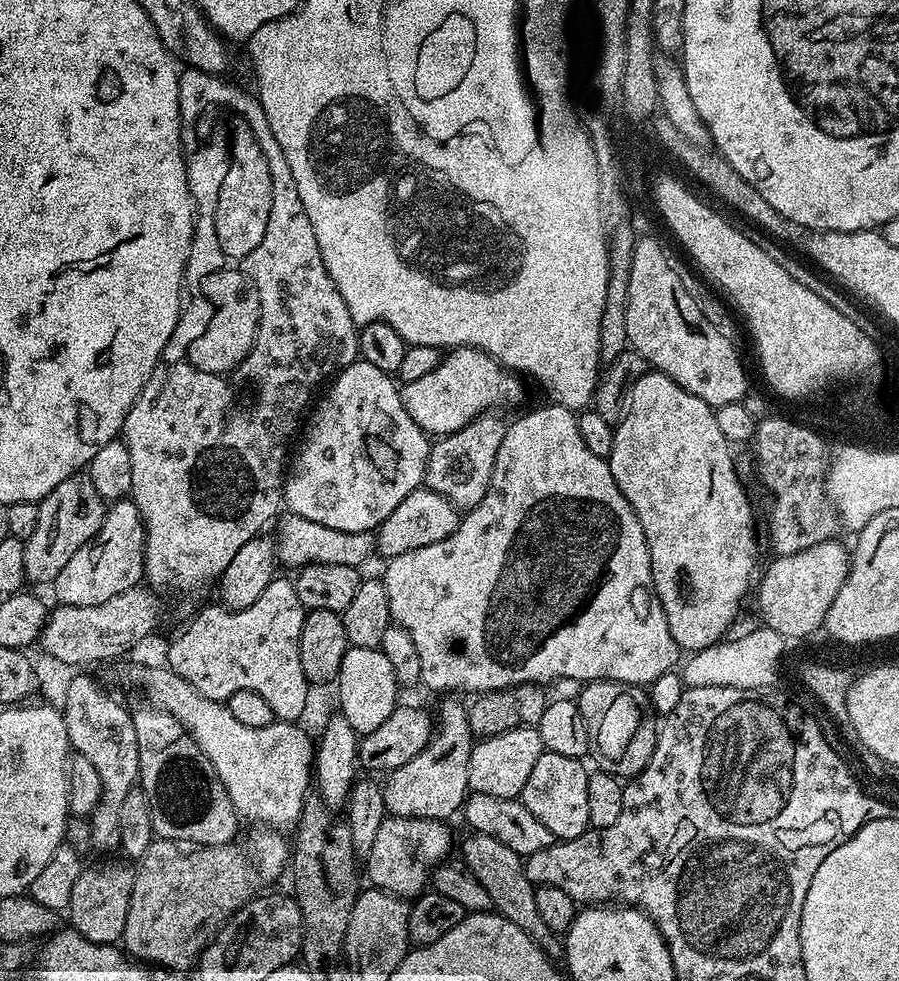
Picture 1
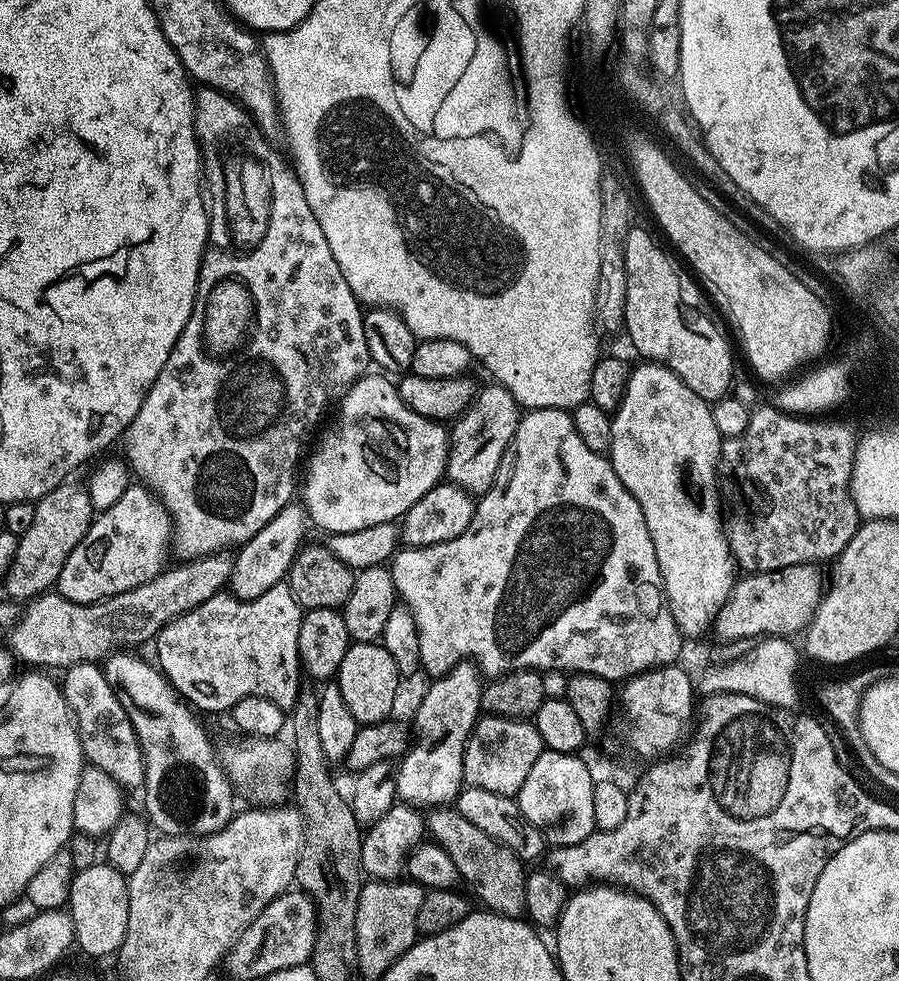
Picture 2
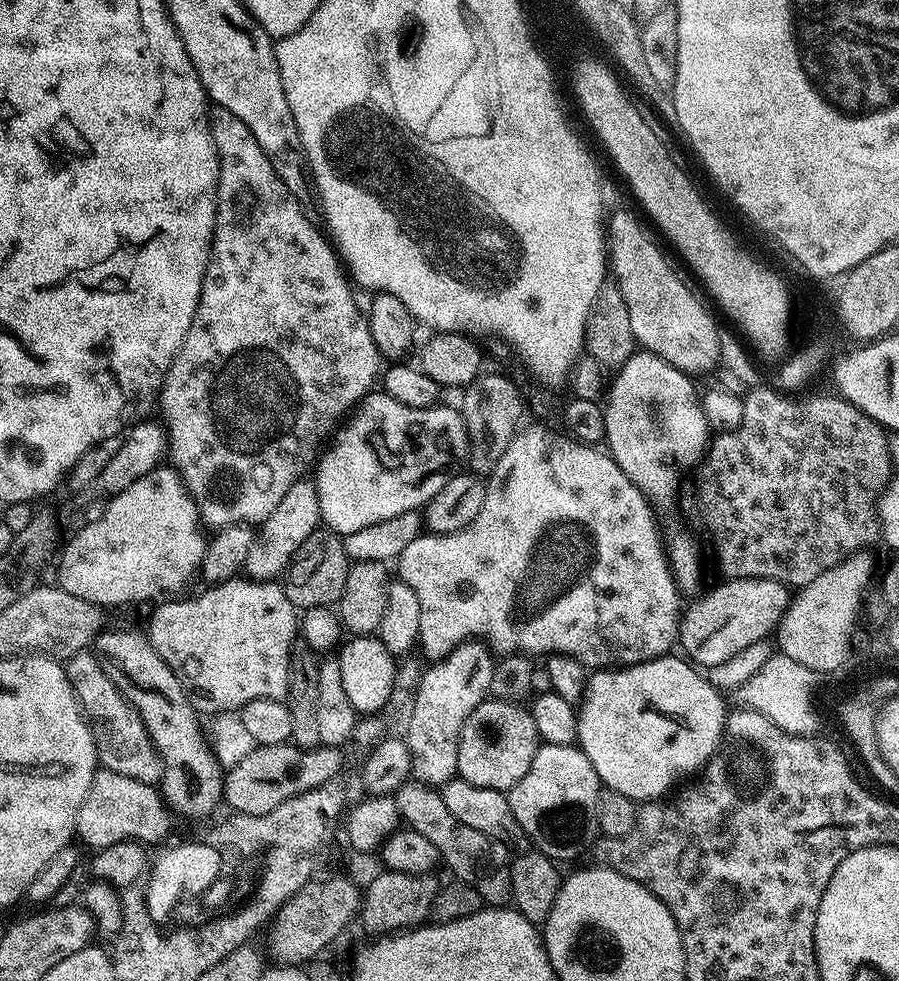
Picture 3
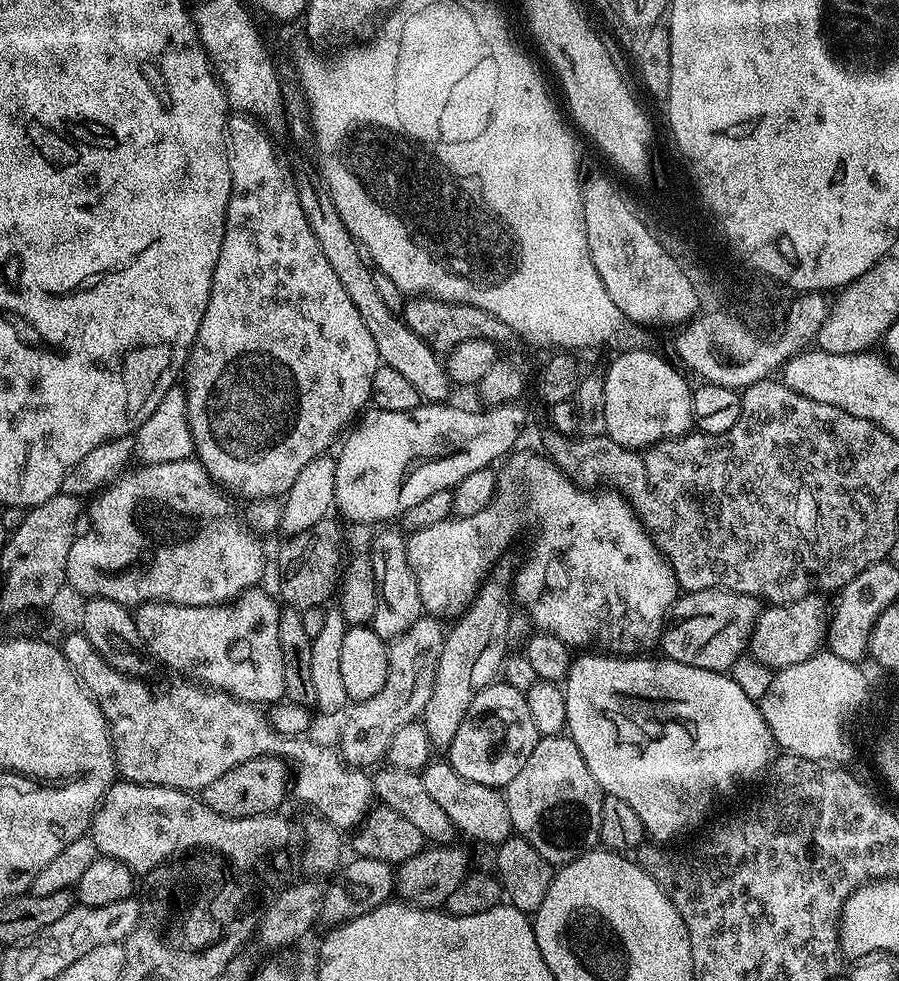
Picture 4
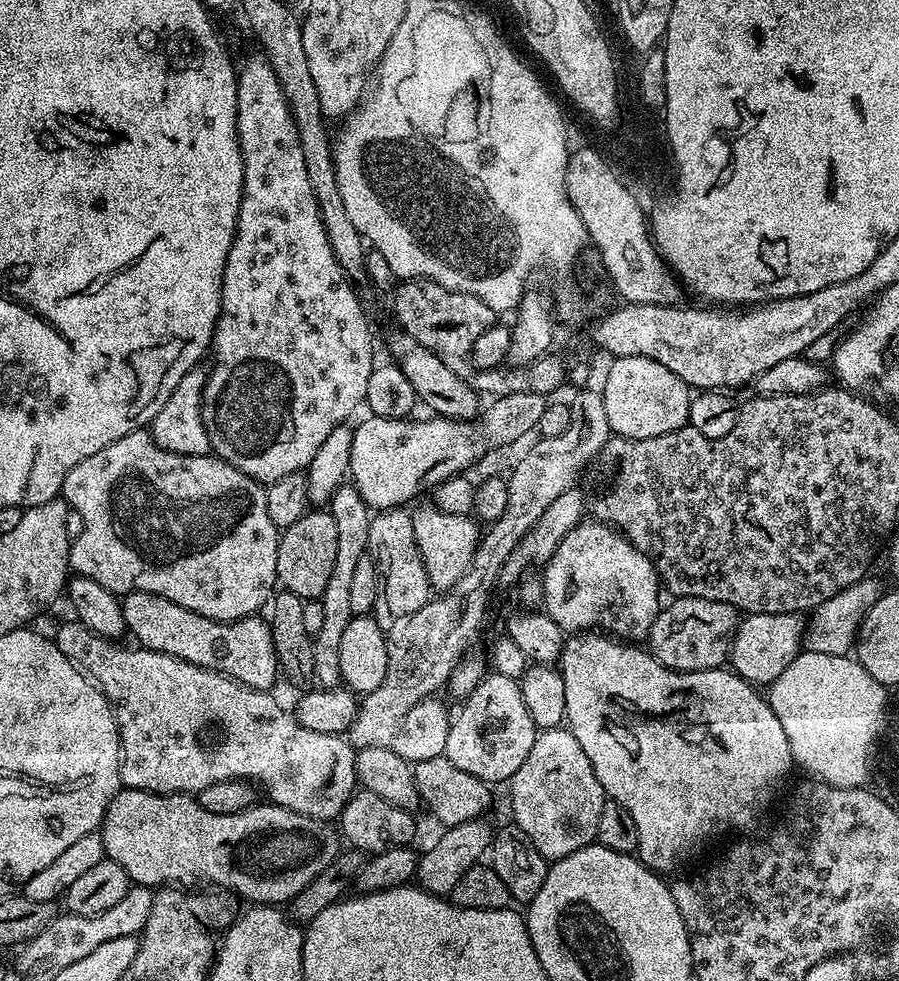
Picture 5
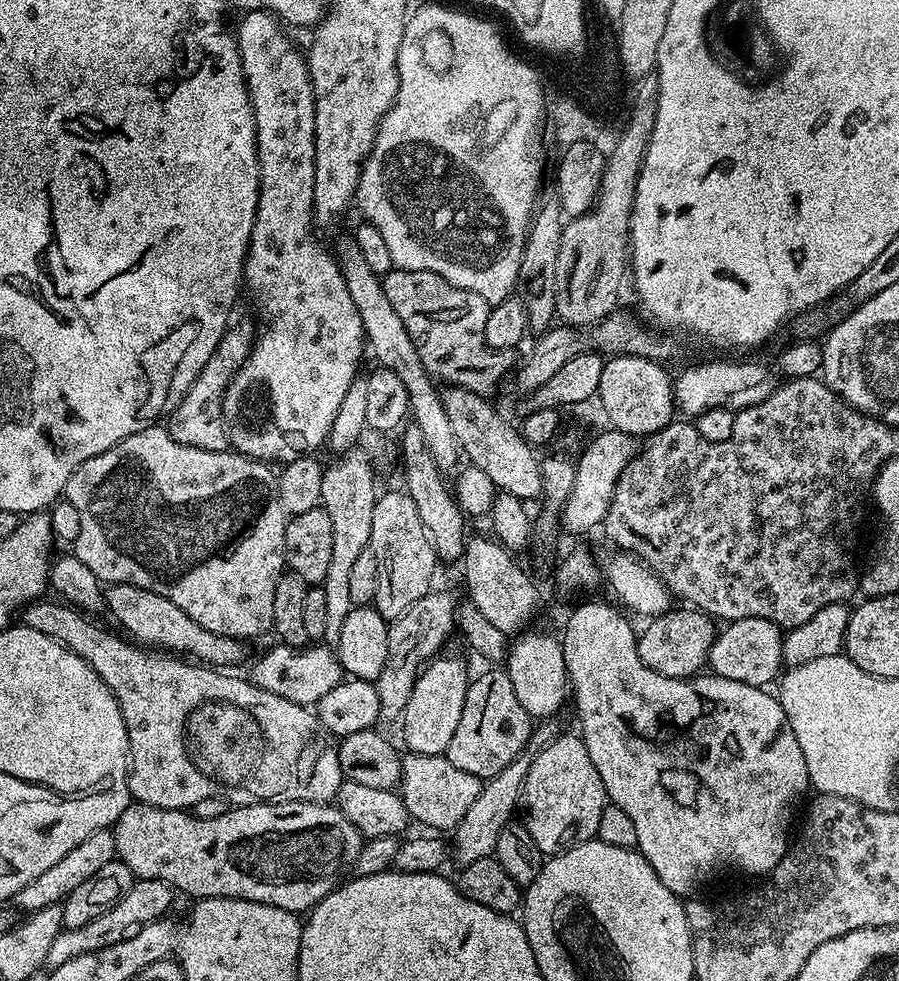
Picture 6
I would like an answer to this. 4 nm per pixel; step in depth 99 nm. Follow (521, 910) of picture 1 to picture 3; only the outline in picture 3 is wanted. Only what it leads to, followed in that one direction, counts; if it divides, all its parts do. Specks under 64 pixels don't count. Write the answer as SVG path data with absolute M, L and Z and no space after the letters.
M410 778L394 795L401 821L418 834L422 834L422 838L427 838L438 849L441 861L445 865L448 863L455 879L474 886L485 905L504 906L511 901L510 874L505 861L503 864L496 857L497 845L486 834L466 826L466 822L458 822L458 818L454 818L454 814L446 810L446 802L442 802L439 791L433 785Z

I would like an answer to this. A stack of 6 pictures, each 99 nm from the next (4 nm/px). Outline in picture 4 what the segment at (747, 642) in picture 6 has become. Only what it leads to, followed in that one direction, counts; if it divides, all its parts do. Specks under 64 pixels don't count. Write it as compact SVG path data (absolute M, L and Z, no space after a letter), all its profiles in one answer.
M813 594L793 604L773 604L765 607L756 620L750 641L750 656L771 670L789 668L821 651L826 640L825 597Z

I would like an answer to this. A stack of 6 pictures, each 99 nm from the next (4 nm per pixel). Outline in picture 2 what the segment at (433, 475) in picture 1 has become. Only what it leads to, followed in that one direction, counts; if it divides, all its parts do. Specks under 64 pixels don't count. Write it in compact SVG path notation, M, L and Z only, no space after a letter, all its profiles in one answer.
M488 382L484 389L477 391L468 407L456 417L450 428L448 466L446 476L451 483L465 488L473 497L479 498L490 490L502 462L506 446L514 438L522 409L516 400L500 384Z

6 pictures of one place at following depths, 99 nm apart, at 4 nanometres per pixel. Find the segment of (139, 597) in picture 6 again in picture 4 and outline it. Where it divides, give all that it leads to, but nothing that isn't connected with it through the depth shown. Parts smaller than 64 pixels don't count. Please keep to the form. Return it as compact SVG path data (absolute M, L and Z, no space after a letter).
M255 586L241 592L231 602L204 606L167 604L161 600L151 600L148 604L139 605L134 615L140 643L149 653L152 651L166 667L181 672L184 675L181 677L197 685L225 692L238 700L247 700L257 706L271 706L285 699L282 646L278 646L278 618L282 608L262 589L263 587Z

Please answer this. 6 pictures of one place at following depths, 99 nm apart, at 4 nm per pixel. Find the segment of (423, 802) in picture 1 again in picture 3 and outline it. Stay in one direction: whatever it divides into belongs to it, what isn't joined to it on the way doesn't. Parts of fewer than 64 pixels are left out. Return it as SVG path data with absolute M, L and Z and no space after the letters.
M473 638L421 671L420 683L414 689L412 713L408 716L406 739L412 754L412 776L423 784L443 786L457 775L462 726L489 695L493 663L493 649L483 639Z

